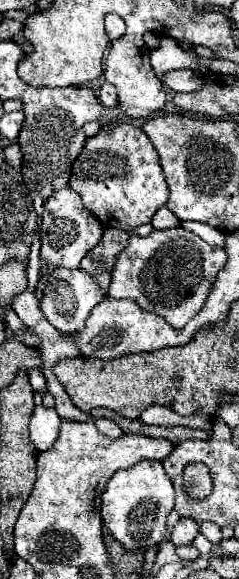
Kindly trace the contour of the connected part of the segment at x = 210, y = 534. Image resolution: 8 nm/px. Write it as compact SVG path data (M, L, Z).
M204 523L200 527L200 532L210 543L219 544L222 541L222 531L216 525L212 525L212 523Z

